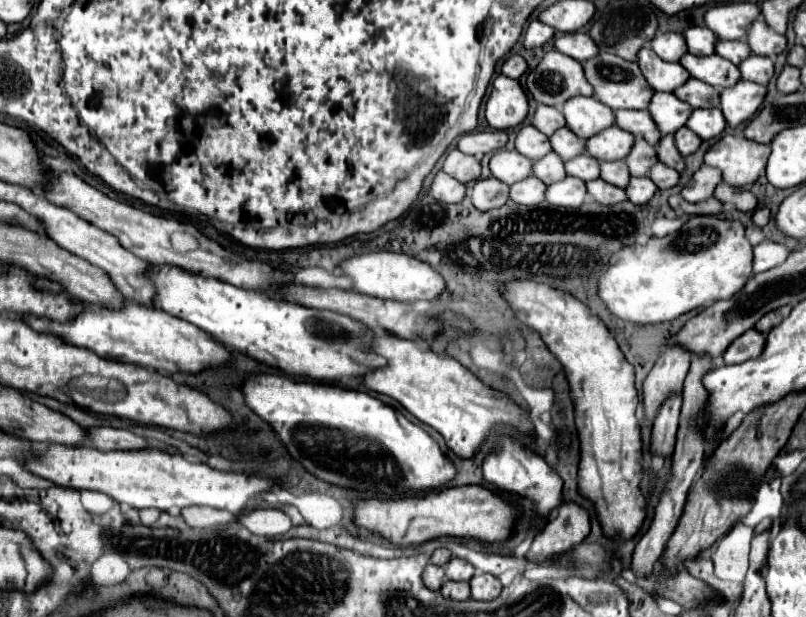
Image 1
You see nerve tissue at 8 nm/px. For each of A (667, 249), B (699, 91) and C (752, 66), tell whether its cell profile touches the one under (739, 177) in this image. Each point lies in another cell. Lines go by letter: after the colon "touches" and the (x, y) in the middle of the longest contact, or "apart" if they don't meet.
A: apart
B: apart
C: apart

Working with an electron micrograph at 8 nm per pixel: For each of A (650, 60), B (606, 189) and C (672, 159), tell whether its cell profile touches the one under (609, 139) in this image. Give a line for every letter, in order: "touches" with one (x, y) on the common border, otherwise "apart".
A: apart
B: apart
C: apart

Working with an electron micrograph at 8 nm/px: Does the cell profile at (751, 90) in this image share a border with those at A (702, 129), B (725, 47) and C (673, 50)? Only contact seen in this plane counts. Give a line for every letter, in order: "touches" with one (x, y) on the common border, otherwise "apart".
A: touches (723, 115)
B: apart
C: apart

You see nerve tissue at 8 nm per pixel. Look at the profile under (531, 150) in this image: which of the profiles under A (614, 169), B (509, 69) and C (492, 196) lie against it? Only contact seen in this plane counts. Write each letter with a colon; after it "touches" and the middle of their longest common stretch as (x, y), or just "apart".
A: apart
B: apart
C: apart

